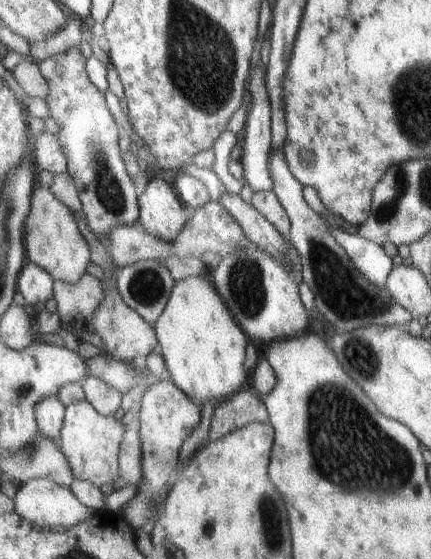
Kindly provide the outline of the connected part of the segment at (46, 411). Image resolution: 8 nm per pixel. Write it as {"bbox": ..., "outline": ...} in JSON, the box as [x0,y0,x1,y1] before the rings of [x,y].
{"bbox":[36,396,67,446],"outline":[[[58,396],[43,398],[36,406],[36,417],[40,429],[62,446],[61,432],[65,425],[67,406]]]}

